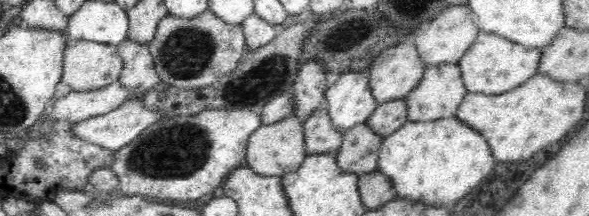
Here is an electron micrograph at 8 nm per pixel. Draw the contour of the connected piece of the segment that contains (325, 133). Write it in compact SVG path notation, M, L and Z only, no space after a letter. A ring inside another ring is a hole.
M325 100L303 122L303 131L308 155L336 152L344 140L343 132L333 127Z

